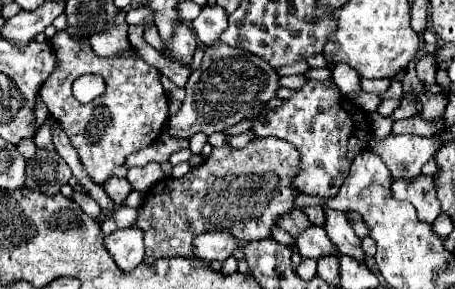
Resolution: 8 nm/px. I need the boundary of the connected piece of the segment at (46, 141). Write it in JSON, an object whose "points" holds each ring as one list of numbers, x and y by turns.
{"points":[[44,124,38,129,38,133,36,134,34,138,34,142,36,146,39,148,54,150,51,128,48,124]]}

